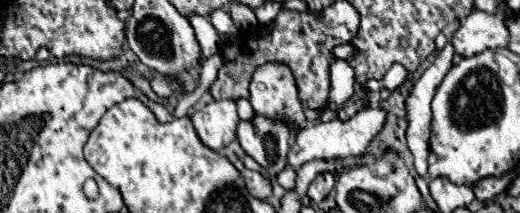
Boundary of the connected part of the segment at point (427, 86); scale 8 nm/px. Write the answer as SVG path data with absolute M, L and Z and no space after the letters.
M445 44L445 48L437 54L435 62L421 74L421 78L413 84L407 100L405 100L405 114L407 114L407 148L413 154L413 164L419 176L427 174L427 140L431 134L431 100L435 96L435 88L439 86L439 80L443 80L443 76L447 74L447 68L451 68L453 60L453 52L451 52L451 44Z

